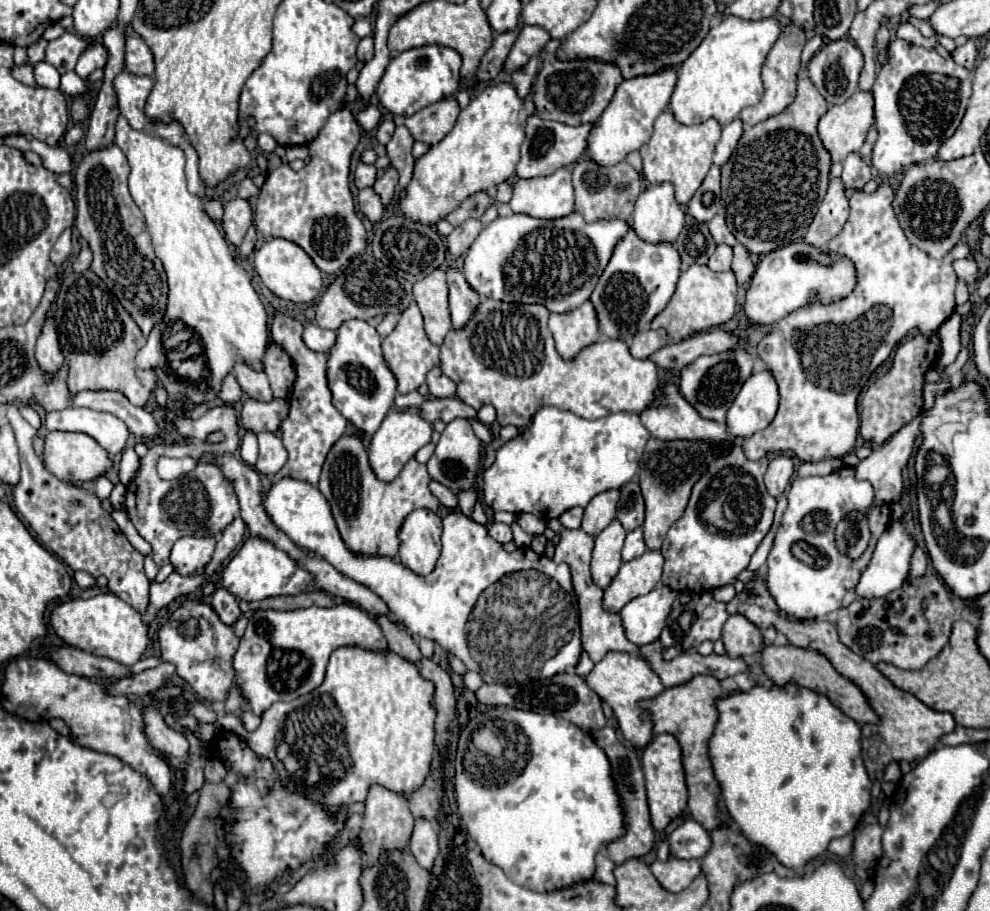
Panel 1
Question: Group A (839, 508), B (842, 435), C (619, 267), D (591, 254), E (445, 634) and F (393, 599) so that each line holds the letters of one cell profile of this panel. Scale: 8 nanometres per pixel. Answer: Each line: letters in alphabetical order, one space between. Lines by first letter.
A
B
C
D
E F

